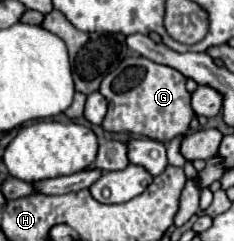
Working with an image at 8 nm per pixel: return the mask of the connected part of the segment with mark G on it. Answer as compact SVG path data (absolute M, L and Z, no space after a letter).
M127 56L105 74L99 92L107 96L109 102L109 110L101 124L107 132L129 132L167 144L189 130L193 118L191 94L185 88L185 76L171 66L157 64L143 56Z

